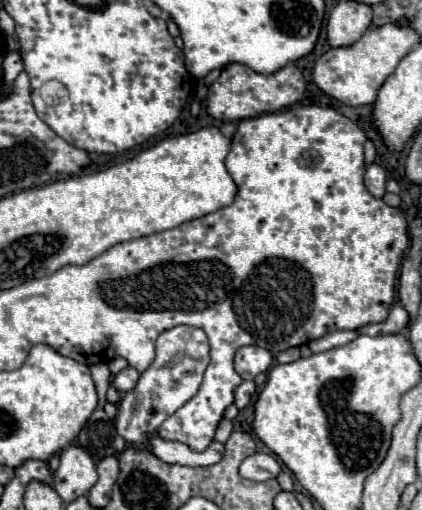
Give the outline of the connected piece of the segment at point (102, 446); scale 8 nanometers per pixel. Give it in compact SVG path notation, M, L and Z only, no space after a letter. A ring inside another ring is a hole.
M105 398L99 400L97 410L83 426L77 442L83 450L87 450L95 462L107 458L107 456L119 456L125 450L125 440L117 434L115 422L105 414L103 410Z

